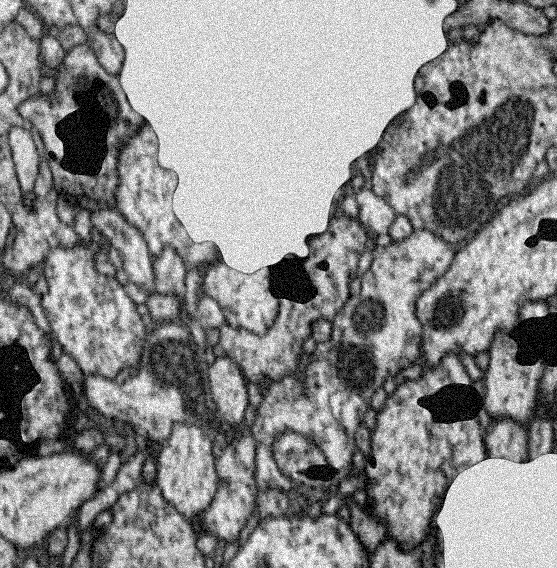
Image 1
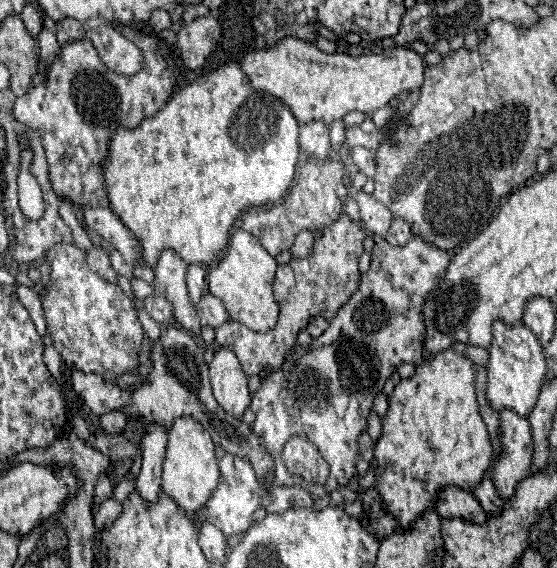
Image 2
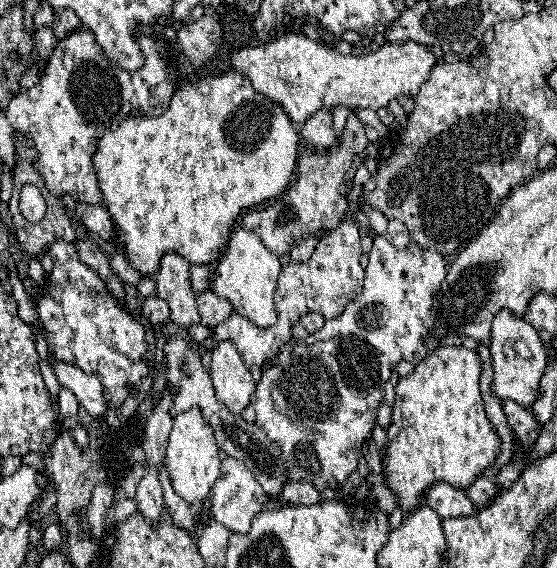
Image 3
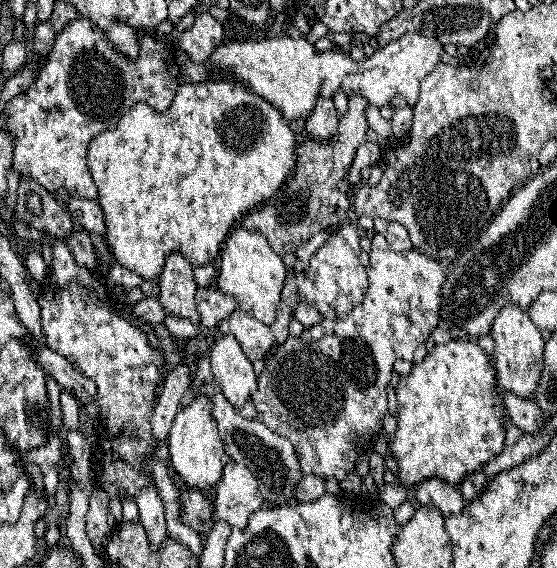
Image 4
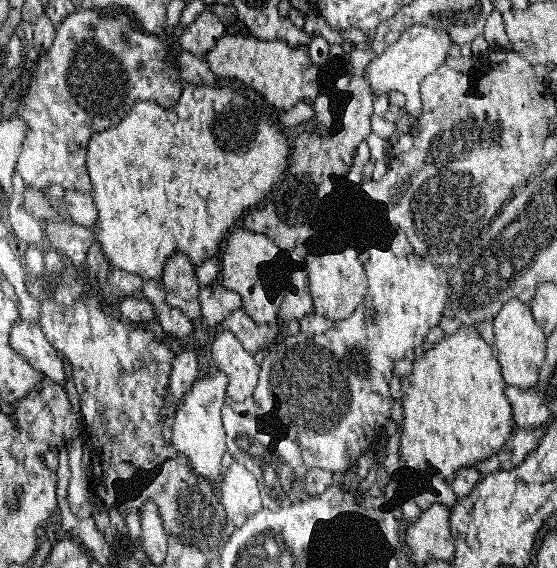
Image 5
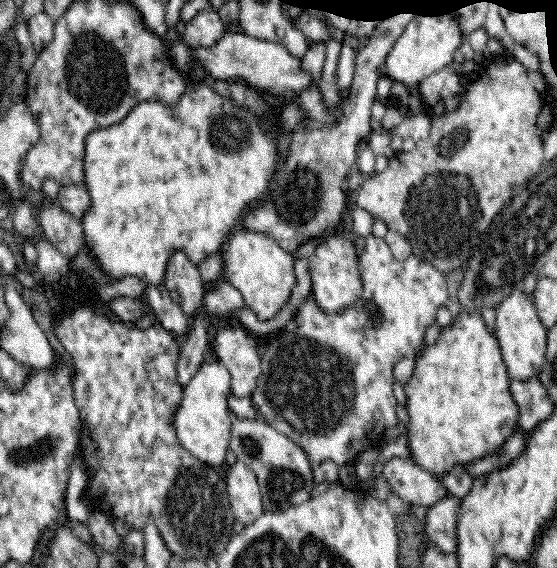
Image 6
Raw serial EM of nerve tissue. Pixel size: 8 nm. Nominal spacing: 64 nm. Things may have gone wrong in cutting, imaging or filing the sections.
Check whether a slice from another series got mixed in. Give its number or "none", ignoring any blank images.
none

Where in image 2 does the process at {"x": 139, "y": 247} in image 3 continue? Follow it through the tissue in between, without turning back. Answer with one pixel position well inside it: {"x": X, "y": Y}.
{"x": 178, "y": 181}

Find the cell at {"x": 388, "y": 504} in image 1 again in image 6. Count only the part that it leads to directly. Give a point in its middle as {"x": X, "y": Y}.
{"x": 460, "y": 406}

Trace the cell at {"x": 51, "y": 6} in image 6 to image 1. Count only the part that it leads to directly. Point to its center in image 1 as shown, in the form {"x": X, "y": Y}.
{"x": 69, "y": 36}

